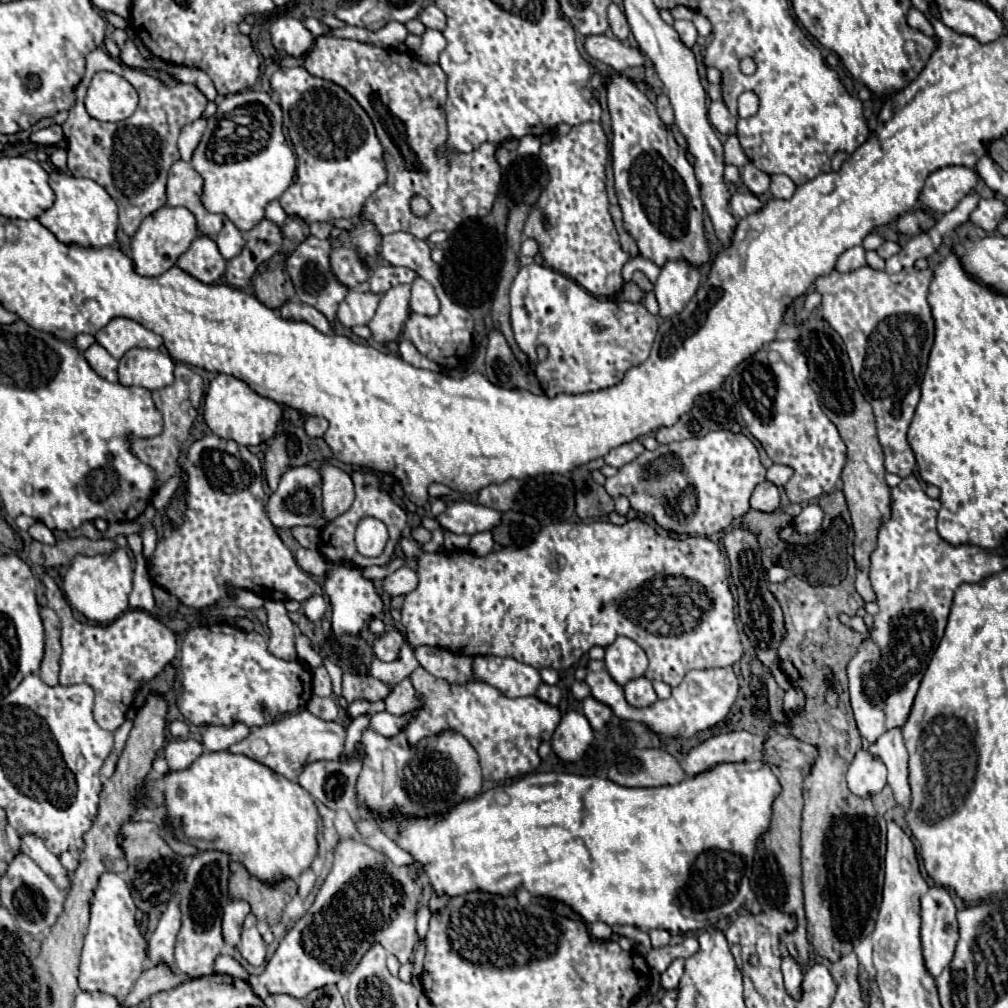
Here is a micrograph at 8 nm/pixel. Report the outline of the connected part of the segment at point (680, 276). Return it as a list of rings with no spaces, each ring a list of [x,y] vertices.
[[[667,260],[655,282],[655,296],[659,302],[659,316],[671,318],[693,298],[701,280],[701,270],[685,260]]]

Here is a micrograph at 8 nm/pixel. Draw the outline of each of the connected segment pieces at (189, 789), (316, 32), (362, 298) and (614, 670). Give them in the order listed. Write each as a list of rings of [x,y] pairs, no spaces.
[[[203,754],[191,768],[147,782],[145,794],[137,800],[151,800],[153,806],[159,806],[163,794],[171,826],[173,818],[177,820],[179,838],[187,838],[197,850],[229,852],[251,876],[269,886],[281,880],[297,880],[317,856],[315,832],[321,832],[321,816],[311,794],[243,754]]]
[[[307,18],[304,21],[305,27],[315,36],[318,37],[323,35],[331,30],[330,27],[321,23],[319,19],[316,18]]]
[[[351,290],[347,294],[347,298],[339,304],[337,320],[347,328],[369,324],[369,320],[373,318],[373,314],[377,310],[379,300],[381,300],[381,294]]]
[[[619,636],[611,646],[605,648],[605,666],[617,684],[625,684],[631,678],[645,674],[647,656],[637,642]]]

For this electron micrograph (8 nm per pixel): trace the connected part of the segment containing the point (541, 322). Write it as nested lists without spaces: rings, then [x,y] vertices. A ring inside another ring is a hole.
[[[535,262],[523,266],[517,272],[509,298],[511,298],[511,326],[519,348],[533,362],[537,360],[537,348],[539,346],[547,348],[547,358],[537,364],[535,374],[543,392],[551,398],[557,394],[583,394],[615,386],[631,366],[637,366],[647,360],[659,328],[657,316],[649,314],[649,310],[643,304],[597,298],[589,294],[583,286],[579,286],[575,280],[563,276],[561,272],[549,266],[541,266]]]

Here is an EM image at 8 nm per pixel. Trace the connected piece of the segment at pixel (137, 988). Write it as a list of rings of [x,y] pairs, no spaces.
[[[157,964],[157,966],[149,966],[135,982],[133,990],[129,992],[129,996],[125,998],[125,1006],[137,1006],[139,1002],[143,1002],[145,998],[149,998],[155,992],[161,990],[169,990],[179,986],[181,982],[187,982],[191,976],[183,974],[183,972],[173,972],[167,964]]]

